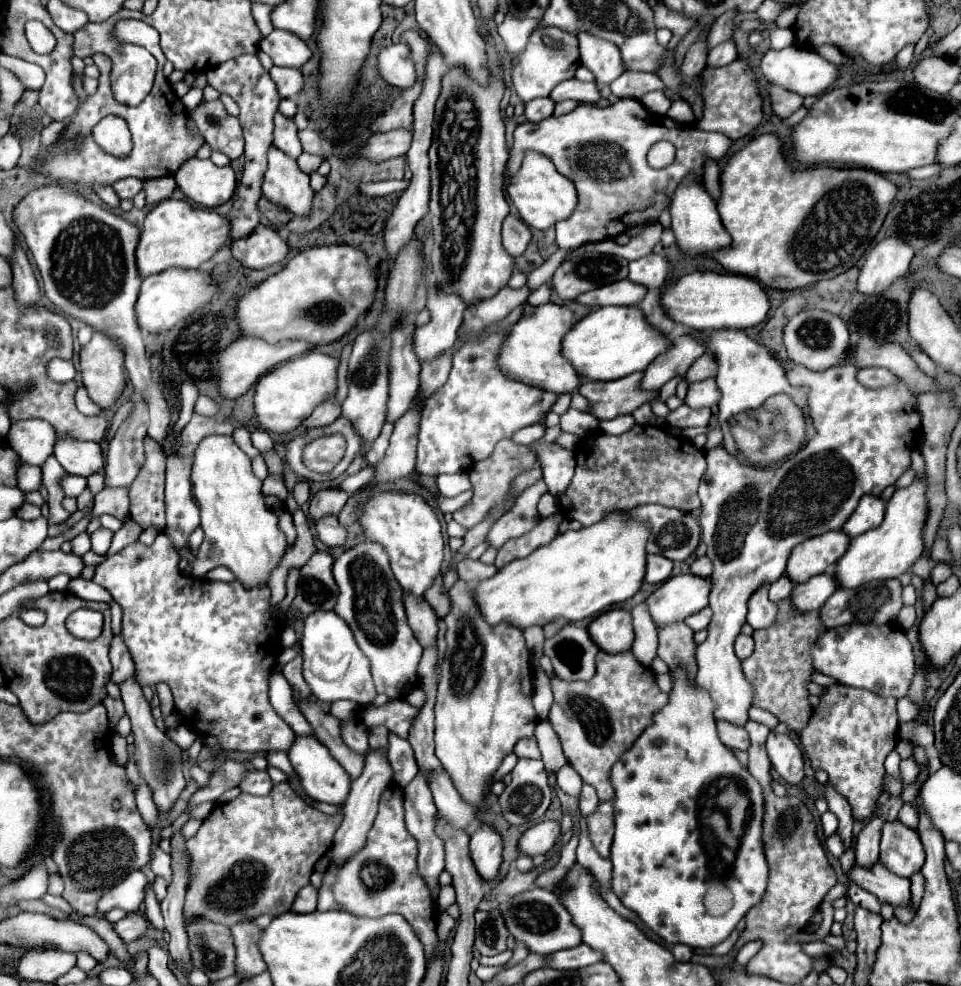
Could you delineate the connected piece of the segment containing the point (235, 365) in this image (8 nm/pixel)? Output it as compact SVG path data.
M247 336L247 338L239 338L235 340L225 352L219 354L219 390L225 398L239 398L243 396L263 374L267 374L269 370L273 370L273 366L281 364L281 362L287 362L295 356L301 356L305 354L307 350L311 350L313 346L307 344L305 340L279 340L275 344L271 342L265 342L263 338L253 338L253 336Z

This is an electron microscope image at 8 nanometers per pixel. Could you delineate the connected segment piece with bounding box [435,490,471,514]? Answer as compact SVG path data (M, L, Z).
M471 490L459 494L459 496L455 496L455 498L447 498L447 496L443 496L443 494L437 494L435 500L437 500L437 506L439 506L439 510L441 510L443 514L455 512L455 510L459 510L461 506L465 506L465 504L471 500Z

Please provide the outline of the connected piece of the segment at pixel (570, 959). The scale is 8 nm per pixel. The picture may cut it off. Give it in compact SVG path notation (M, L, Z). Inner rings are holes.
M579 944L575 948L567 948L567 950L559 950L559 952L553 952L549 956L545 956L549 964L545 966L551 966L555 970L575 970L575 968L585 968L589 964L595 964L601 958L601 952L595 952L593 948L589 948L587 944Z

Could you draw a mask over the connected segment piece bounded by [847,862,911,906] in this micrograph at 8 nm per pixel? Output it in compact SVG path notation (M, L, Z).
M881 862L873 864L871 868L863 868L859 864L855 864L849 872L847 878L857 884L859 888L875 894L881 902L889 902L893 906L907 906L909 898L911 898L911 882L907 878L895 876L893 872L889 872Z

